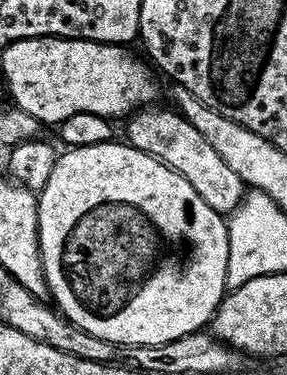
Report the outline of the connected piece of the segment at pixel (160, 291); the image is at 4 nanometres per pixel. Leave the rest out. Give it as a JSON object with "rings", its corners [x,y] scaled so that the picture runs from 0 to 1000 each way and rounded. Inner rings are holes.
{"rings":[[[383,376],[376,381],[348,381],[345,387],[247,392],[216,400],[209,411],[202,411],[199,427],[192,429],[192,451],[178,451],[178,472],[164,480],[157,501],[136,512],[129,536],[129,555],[136,557],[136,664],[143,667],[143,693],[150,696],[150,717],[157,720],[157,757],[171,763],[171,787],[192,811],[195,827],[223,840],[244,861],[258,861],[275,877],[289,877],[331,899],[359,899],[359,909],[387,909],[390,915],[439,915],[443,920],[568,920],[582,909],[610,909],[610,899],[638,899],[669,883],[704,880],[704,875],[739,853],[770,800],[784,795],[791,784],[784,741],[791,739],[791,685],[798,683],[798,608],[787,587],[777,581],[774,565],[735,557],[735,547],[721,547],[721,536],[707,536],[707,525],[693,525],[693,515],[679,515],[679,504],[666,504],[662,488],[652,485],[634,467],[610,461],[578,435],[554,432],[537,413],[519,413],[505,403],[453,392],[446,379],[408,379],[411,376]]]}

